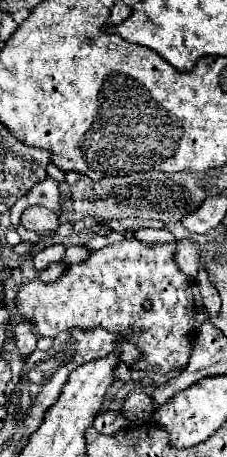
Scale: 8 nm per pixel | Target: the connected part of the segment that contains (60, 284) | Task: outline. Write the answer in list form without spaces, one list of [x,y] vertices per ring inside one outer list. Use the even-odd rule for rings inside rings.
[[[131,239],[131,241],[125,241],[125,243],[119,243],[119,245],[107,245],[111,249],[99,249],[99,251],[93,251],[89,255],[89,259],[85,263],[75,263],[71,267],[65,269],[65,273],[55,281],[55,283],[43,283],[39,279],[31,281],[31,283],[25,283],[21,289],[19,289],[19,295],[17,295],[17,309],[19,313],[25,315],[25,319],[33,321],[35,327],[37,327],[37,333],[43,335],[43,337],[55,337],[57,333],[65,331],[65,329],[73,329],[73,327],[79,327],[79,329],[93,329],[93,327],[103,327],[111,333],[129,333],[129,331],[139,331],[137,337],[133,337],[133,343],[143,351],[143,359],[135,365],[135,369],[143,369],[143,371],[177,371],[181,369],[183,361],[189,359],[191,351],[189,351],[189,335],[195,333],[199,329],[199,325],[209,319],[205,307],[203,307],[203,301],[201,301],[201,293],[199,293],[199,287],[197,287],[197,281],[189,281],[189,277],[177,267],[173,255],[175,255],[175,247],[177,243],[145,243],[145,241],[137,241],[137,239]],[[143,299],[151,299],[153,303],[153,309],[151,311],[145,311],[143,309]]]

